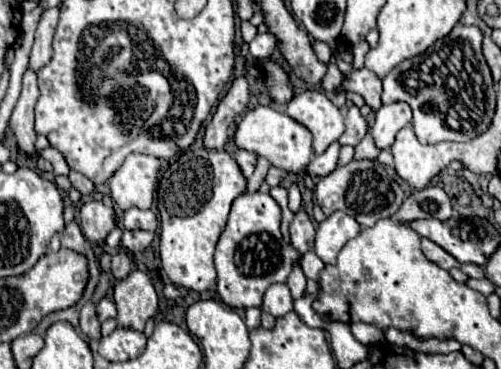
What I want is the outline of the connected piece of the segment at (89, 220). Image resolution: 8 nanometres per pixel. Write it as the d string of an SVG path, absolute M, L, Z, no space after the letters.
M85 202L79 210L79 218L81 218L81 230L85 234L85 238L91 244L103 242L107 238L107 234L117 226L115 222L115 210L107 208L103 202Z

